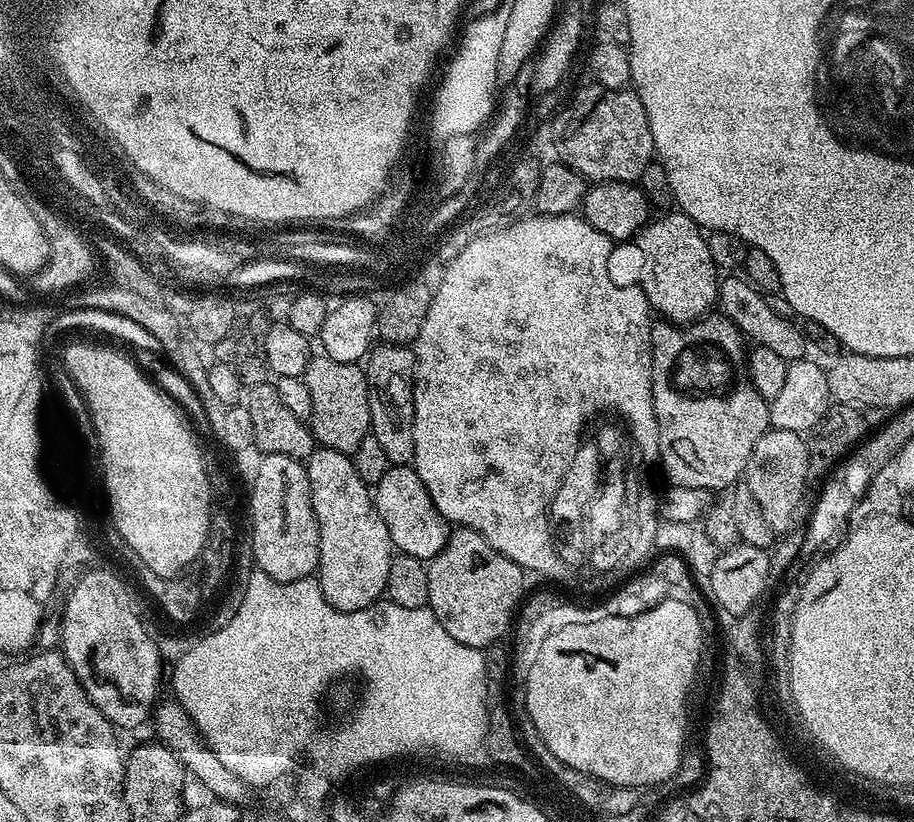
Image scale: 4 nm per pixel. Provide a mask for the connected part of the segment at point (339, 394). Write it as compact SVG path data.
M316 354L306 366L303 377L306 390L310 390L310 427L317 445L349 454L356 452L358 442L369 435L372 426L365 369L359 363L334 362L334 358Z

